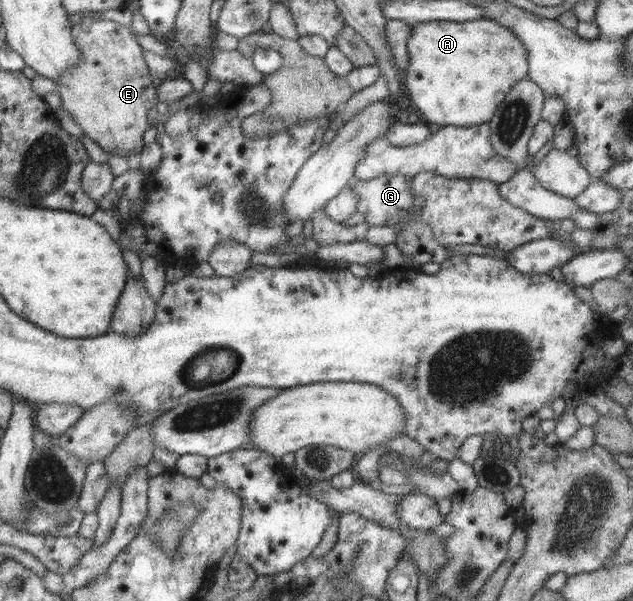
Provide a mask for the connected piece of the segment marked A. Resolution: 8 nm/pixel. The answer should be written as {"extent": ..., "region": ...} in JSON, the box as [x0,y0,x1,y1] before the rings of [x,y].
{"extent":[403,21,527,128],"region":[[[429,21],[412,27],[407,37],[409,63],[403,70],[403,87],[416,111],[435,128],[488,122],[509,89],[527,77],[525,48],[513,31],[493,21]]]}

